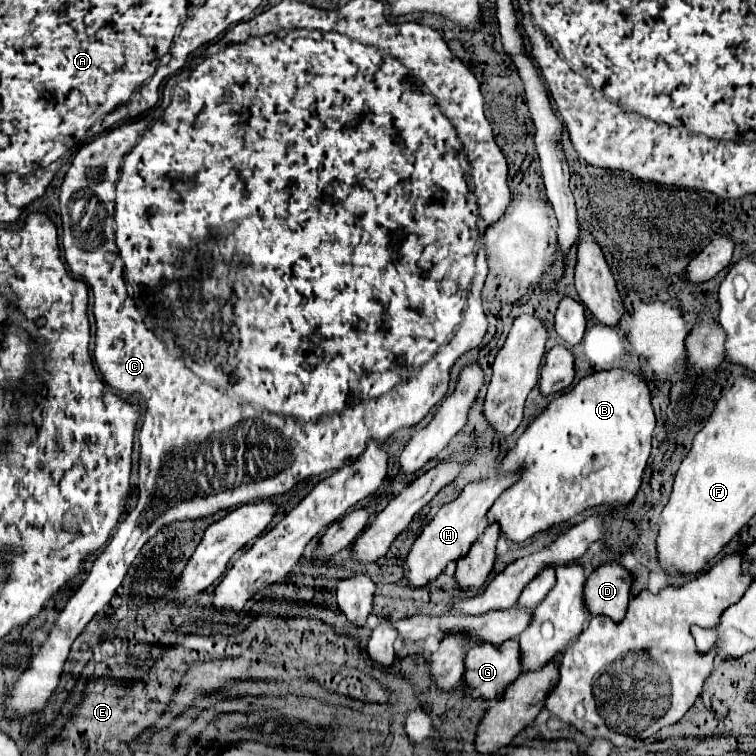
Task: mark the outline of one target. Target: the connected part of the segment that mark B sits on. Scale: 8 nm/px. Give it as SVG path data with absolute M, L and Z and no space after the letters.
M612 368L612 370L602 370L602 372L594 372L594 374L588 374L584 376L572 390L560 394L558 398L554 398L548 408L524 430L524 434L518 438L518 444L514 450L508 452L508 456L504 458L502 462L502 470L508 472L508 470L518 470L520 466L524 468L524 474L516 480L514 486L510 486L496 502L494 506L490 508L488 512L488 522L500 522L500 528L502 532L510 538L510 540L516 540L516 542L522 542L530 536L534 536L536 532L540 530L548 530L552 524L558 524L558 522L564 522L564 520L570 520L574 518L578 512L582 512L584 508L590 508L590 506L600 506L600 504L608 504L608 506L622 506L622 504L628 504L638 488L640 488L640 478L642 478L642 470L646 466L646 460L650 456L650 438L652 438L652 430L654 430L654 410L652 410L652 392L648 388L648 382L644 382L644 374L640 372L632 372L632 370L620 370L620 368Z

